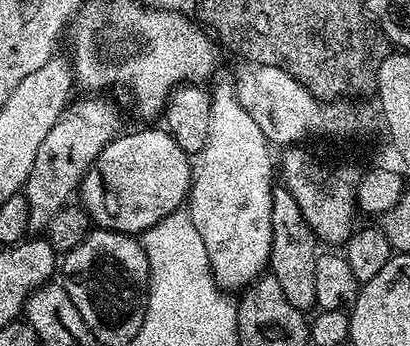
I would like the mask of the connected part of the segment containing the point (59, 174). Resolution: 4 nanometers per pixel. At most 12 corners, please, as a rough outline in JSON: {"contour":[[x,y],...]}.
{"contour":[[105,97],[66,105],[39,143],[23,194],[29,229],[78,192],[122,132]]}

